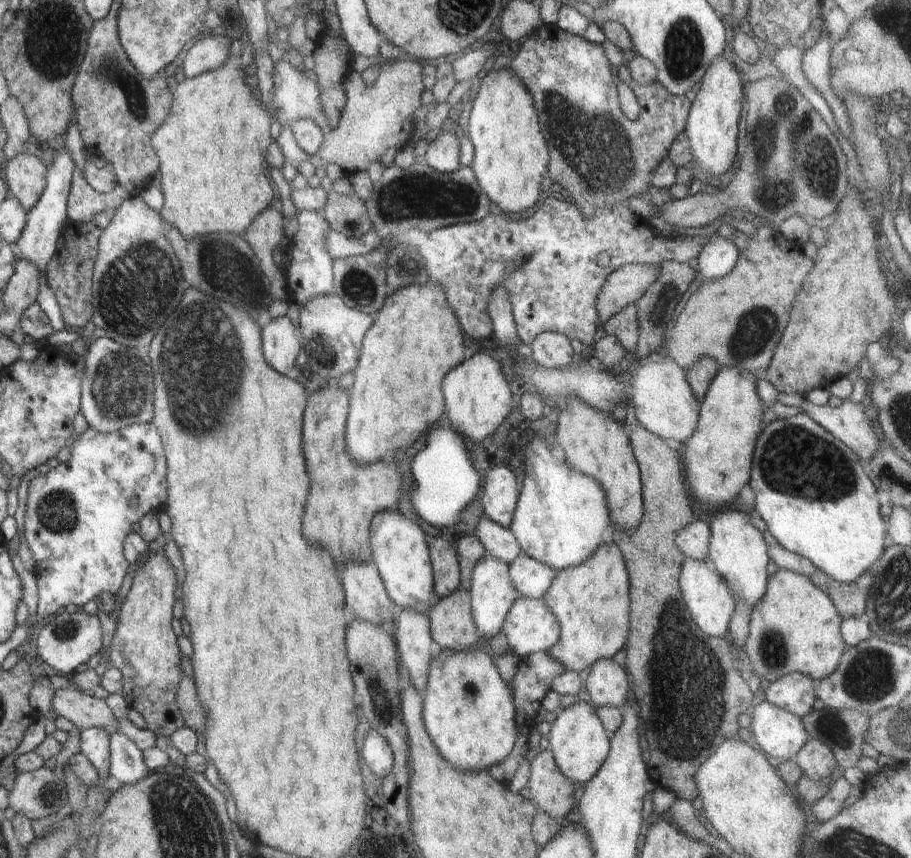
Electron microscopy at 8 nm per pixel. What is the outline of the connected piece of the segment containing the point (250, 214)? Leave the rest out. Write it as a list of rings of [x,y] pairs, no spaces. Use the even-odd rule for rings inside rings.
[[[235,32],[235,36],[231,41],[230,52],[228,52],[228,58],[226,58],[220,68],[206,70],[204,74],[185,79],[183,82],[176,84],[176,90],[172,94],[170,116],[157,128],[157,132],[152,134],[152,146],[156,148],[155,152],[159,158],[160,180],[162,182],[159,188],[162,188],[162,194],[164,194],[164,206],[162,206],[160,216],[166,223],[172,224],[188,242],[192,238],[196,238],[196,236],[206,236],[206,234],[216,234],[216,232],[230,232],[230,234],[242,235],[245,230],[250,228],[254,218],[265,208],[271,207],[272,202],[277,197],[277,194],[272,189],[274,185],[272,180],[266,178],[266,174],[264,174],[264,162],[266,162],[264,158],[266,158],[266,146],[270,144],[272,120],[262,102],[257,97],[254,98],[252,89],[246,84],[246,74],[244,69],[241,68],[243,43],[245,43],[245,40],[241,39],[238,32]]]

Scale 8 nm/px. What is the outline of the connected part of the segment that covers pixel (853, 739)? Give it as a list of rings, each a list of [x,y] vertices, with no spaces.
[[[824,705],[819,710],[813,709],[806,716],[801,716],[801,720],[809,739],[818,740],[832,750],[839,769],[854,768],[858,765],[863,755],[864,734],[868,732],[868,724],[870,724],[868,714],[862,714],[860,710],[836,709]]]

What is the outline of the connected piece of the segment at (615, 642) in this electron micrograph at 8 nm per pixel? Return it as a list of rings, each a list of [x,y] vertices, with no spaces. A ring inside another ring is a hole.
[[[614,542],[602,543],[586,562],[556,571],[543,602],[560,624],[560,640],[548,654],[552,654],[566,671],[578,673],[602,658],[612,659],[626,644],[630,630],[629,590],[625,560]]]

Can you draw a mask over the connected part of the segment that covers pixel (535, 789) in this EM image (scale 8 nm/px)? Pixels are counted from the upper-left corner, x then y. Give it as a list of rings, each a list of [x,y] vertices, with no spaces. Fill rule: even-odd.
[[[549,748],[532,753],[525,793],[539,812],[546,812],[548,816],[559,820],[566,818],[572,810],[576,788],[577,785],[560,772]]]

